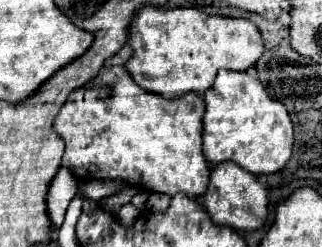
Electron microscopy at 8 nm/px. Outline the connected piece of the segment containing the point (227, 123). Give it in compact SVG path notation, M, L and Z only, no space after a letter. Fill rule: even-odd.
M220 70L214 86L204 94L204 156L210 164L234 162L252 174L274 174L286 168L292 146L294 126L282 102L268 96L258 78L248 72Z

